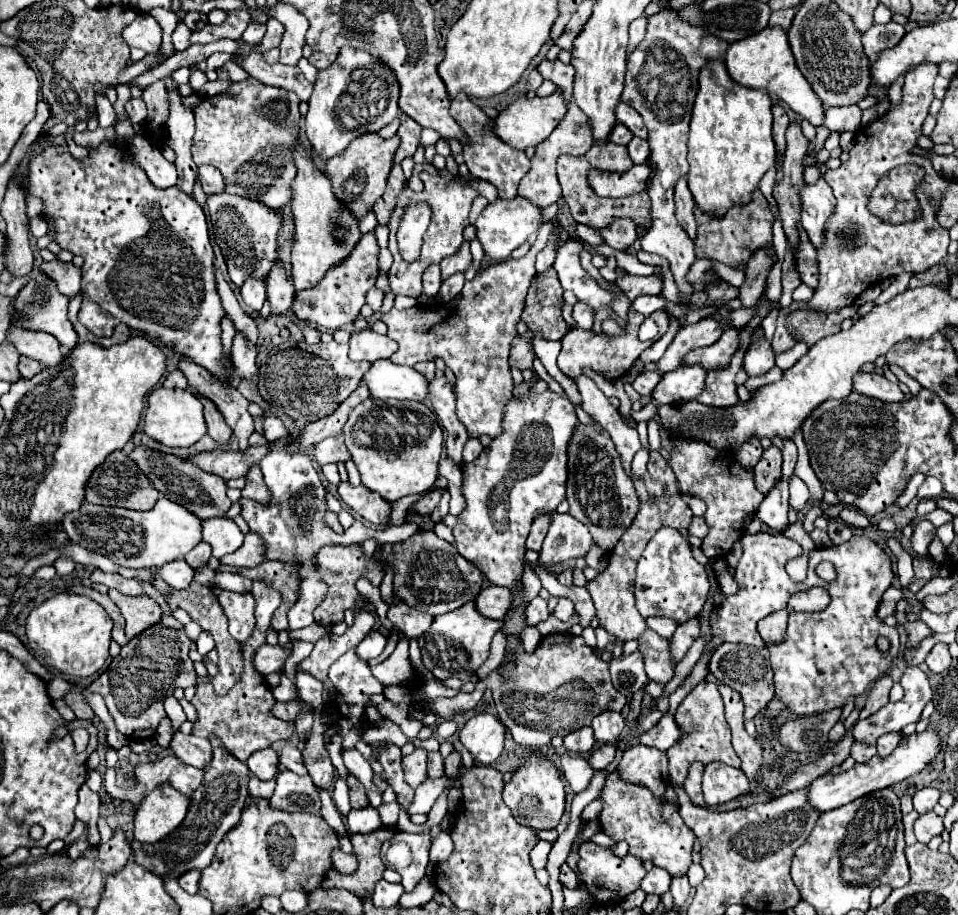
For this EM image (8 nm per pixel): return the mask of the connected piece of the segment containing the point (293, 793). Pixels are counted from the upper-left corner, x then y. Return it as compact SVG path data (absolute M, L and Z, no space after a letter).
M283 770L275 776L275 780L277 788L269 798L269 806L285 812L297 812L297 810L309 814L319 812L321 800L315 790L315 784L311 782L311 776L297 776L289 770Z

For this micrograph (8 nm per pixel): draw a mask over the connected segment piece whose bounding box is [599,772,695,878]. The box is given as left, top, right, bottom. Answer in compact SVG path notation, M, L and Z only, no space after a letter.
M617 772L609 774L603 788L603 810L601 810L601 824L603 830L615 838L625 840L629 844L629 854L637 856L639 860L651 860L655 866L667 870L673 878L685 876L691 866L691 852L695 834L685 826L679 816L677 806L667 802L661 806L663 798L655 798L649 790L629 784L619 778Z

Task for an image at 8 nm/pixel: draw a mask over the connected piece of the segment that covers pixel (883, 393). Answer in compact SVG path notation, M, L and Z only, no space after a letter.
M859 372L857 378L853 378L853 388L859 394L867 394L869 398L877 398L881 402L901 402L905 400L905 394L901 388L893 382L889 382L881 374L865 374Z

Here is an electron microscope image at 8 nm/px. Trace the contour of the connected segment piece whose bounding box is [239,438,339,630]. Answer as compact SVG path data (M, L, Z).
M281 438L275 442L271 452L261 460L261 472L265 476L265 484L271 492L271 498L267 504L251 502L249 498L241 498L241 516L249 524L251 532L259 534L265 546L265 558L267 560L279 560L279 562L291 562L297 568L299 574L299 590L297 590L297 602L291 606L288 612L289 628L305 628L315 622L313 612L321 602L327 598L327 586L321 578L321 570L317 570L317 550L331 546L337 542L337 536L329 524L325 522L327 512L327 490L323 488L319 474L307 454L289 454L283 448L283 442L289 438Z

